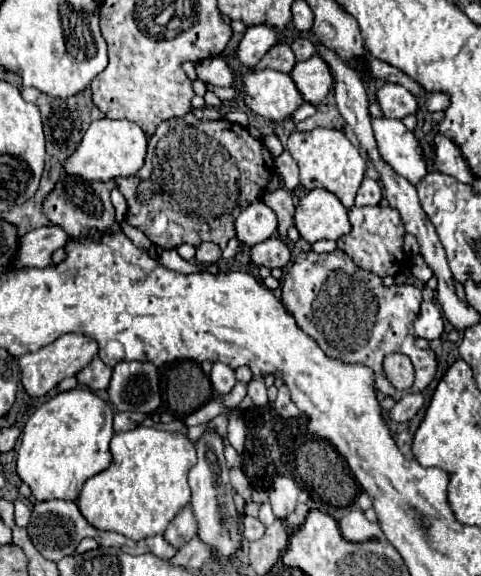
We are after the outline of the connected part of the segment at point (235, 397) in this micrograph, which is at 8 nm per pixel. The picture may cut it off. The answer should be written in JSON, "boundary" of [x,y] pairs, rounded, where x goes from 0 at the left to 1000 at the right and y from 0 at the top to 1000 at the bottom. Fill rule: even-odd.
{"boundary":[[[493,663],[493,667],[484,670],[484,677],[480,677],[480,681],[472,681],[472,684],[464,684],[464,688],[459,688],[459,698],[464,698],[468,712],[476,715],[476,712],[493,708],[493,705],[497,705],[497,698],[509,691],[509,684],[514,684],[514,667]]]}

